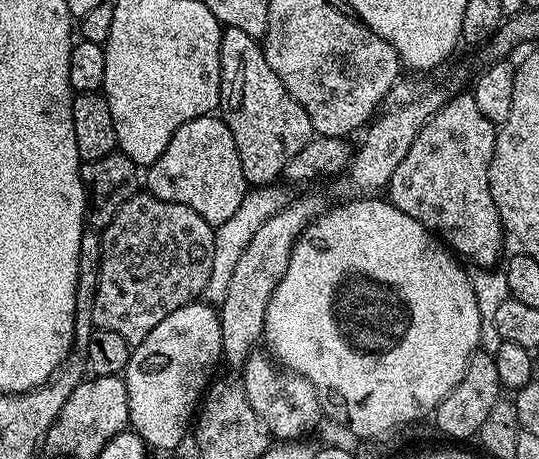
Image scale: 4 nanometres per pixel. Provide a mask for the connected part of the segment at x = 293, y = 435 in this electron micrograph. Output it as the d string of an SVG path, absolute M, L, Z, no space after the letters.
M254 350L246 358L243 371L245 393L251 406L278 441L299 440L310 435L309 431L316 426L317 419L323 416L317 391L310 380L280 367L265 350Z

